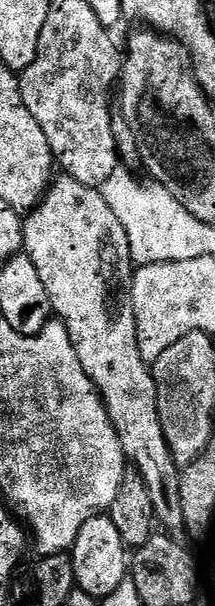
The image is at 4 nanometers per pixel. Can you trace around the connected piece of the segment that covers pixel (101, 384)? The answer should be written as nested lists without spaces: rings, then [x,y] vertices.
[[[58,176],[47,186],[41,201],[25,215],[22,231],[22,249],[32,260],[32,264],[36,264],[36,272],[40,272],[40,284],[44,284],[44,292],[48,292],[51,311],[56,315],[57,321],[66,325],[77,369],[97,388],[118,437],[123,459],[138,469],[135,470],[137,477],[146,486],[151,503],[158,504],[166,494],[166,485],[169,482],[171,485],[172,482],[172,459],[158,420],[154,376],[138,350],[134,315],[124,305],[122,273],[126,266],[131,265],[130,245],[124,226],[120,224],[120,220],[116,220],[112,208],[108,208],[101,189],[80,184],[80,180],[75,178]]]

